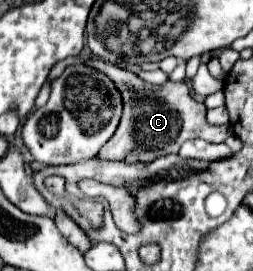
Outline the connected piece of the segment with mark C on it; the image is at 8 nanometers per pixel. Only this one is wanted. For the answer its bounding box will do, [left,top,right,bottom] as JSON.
[50,57,232,161]

